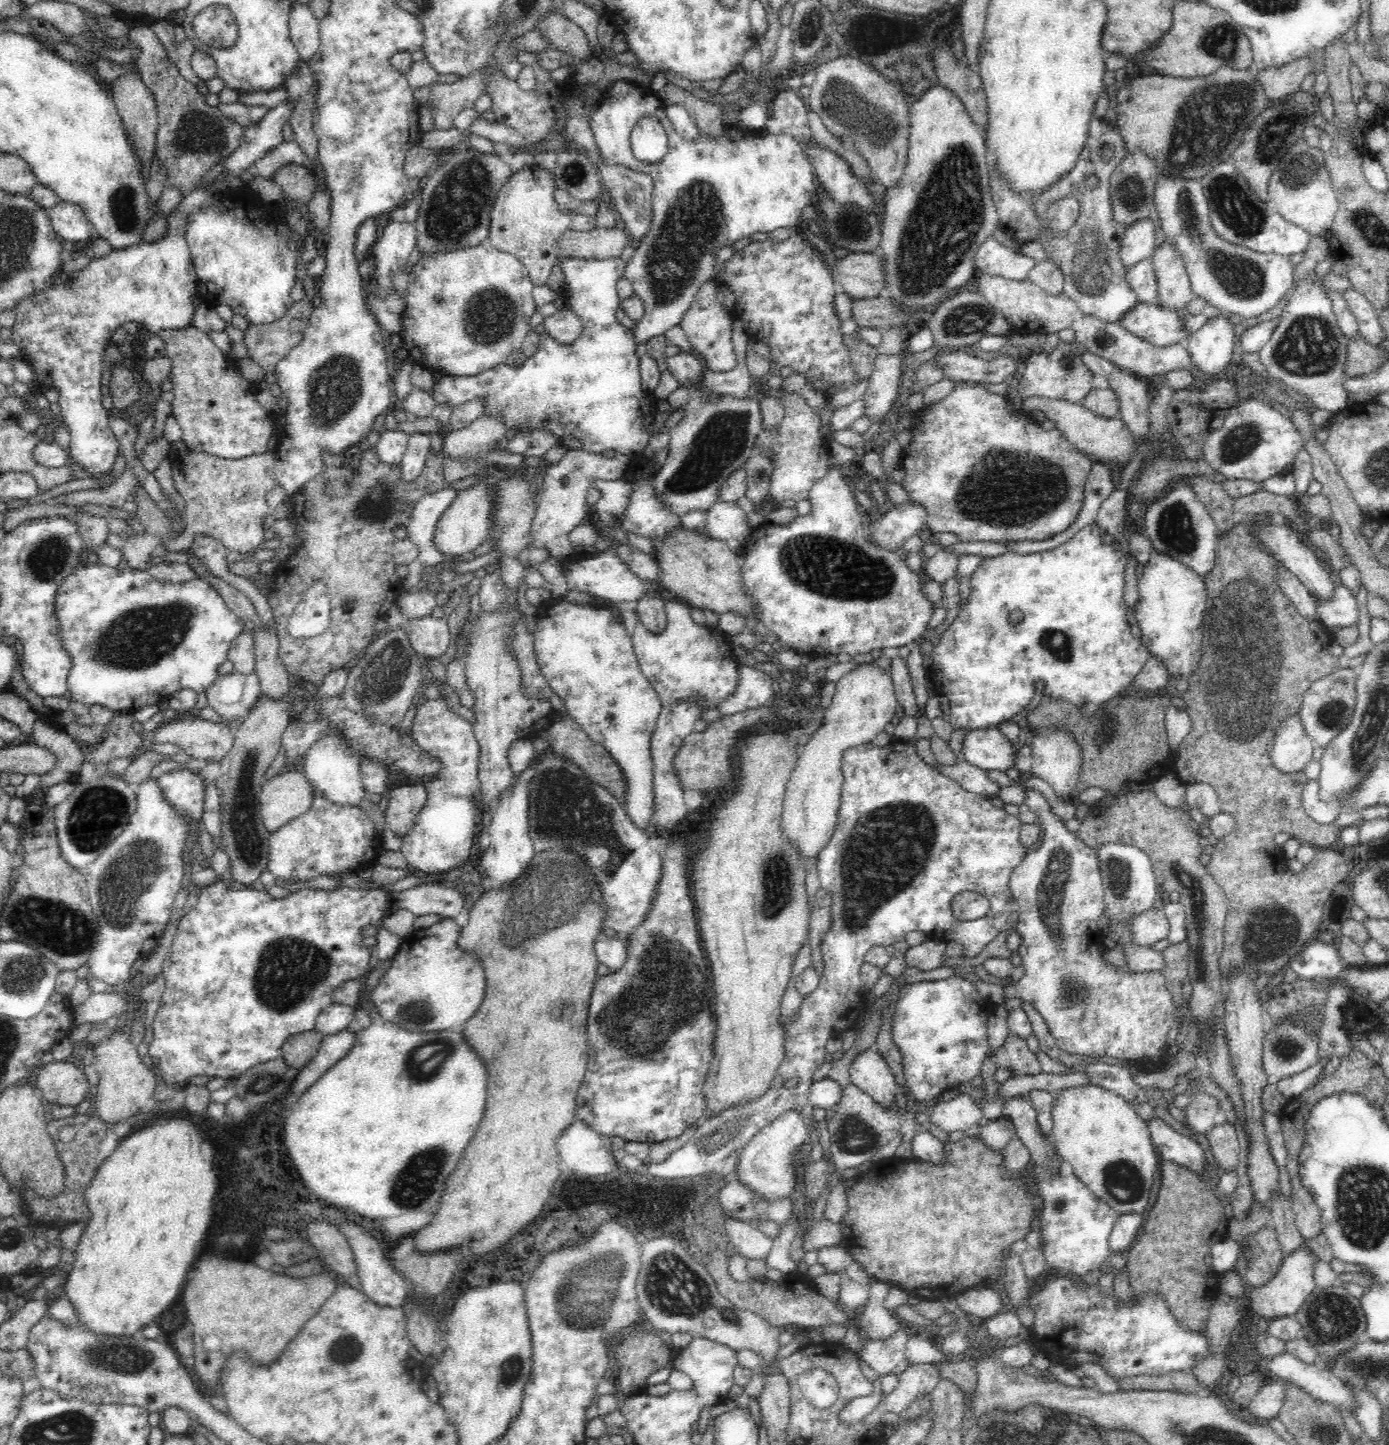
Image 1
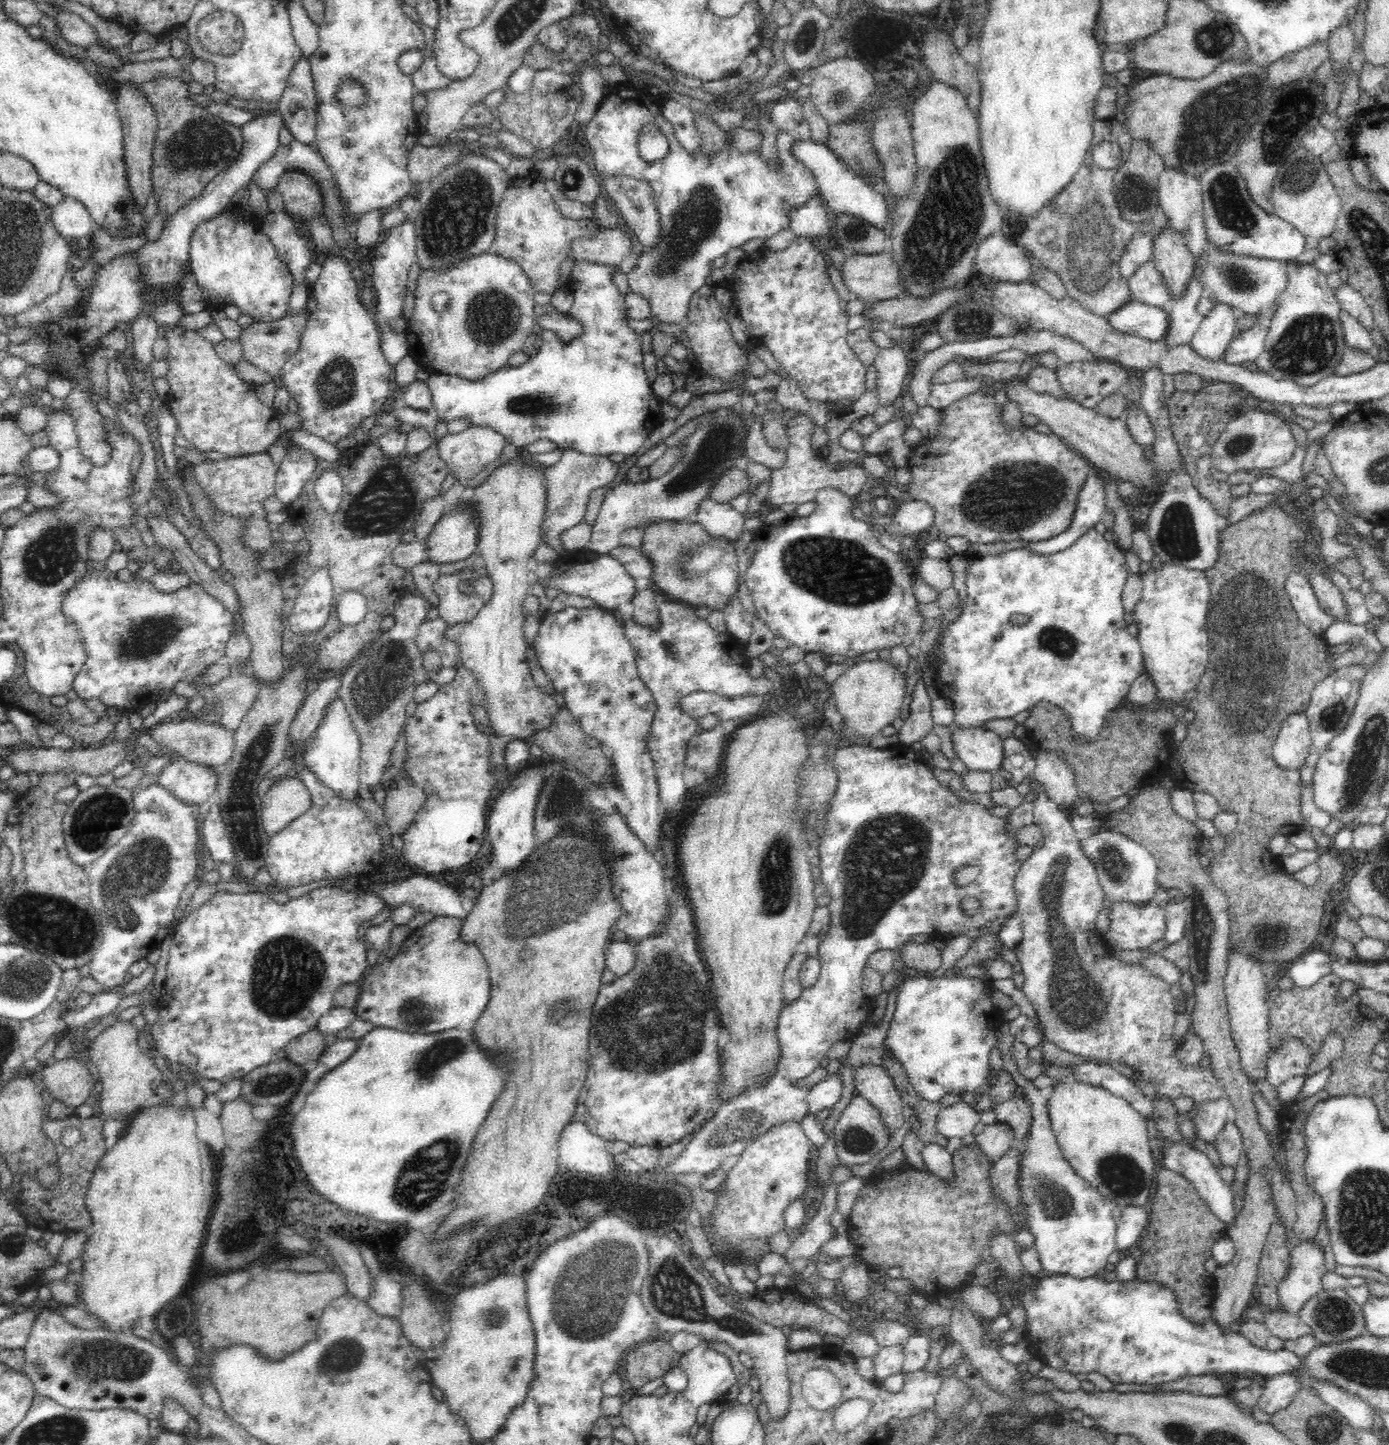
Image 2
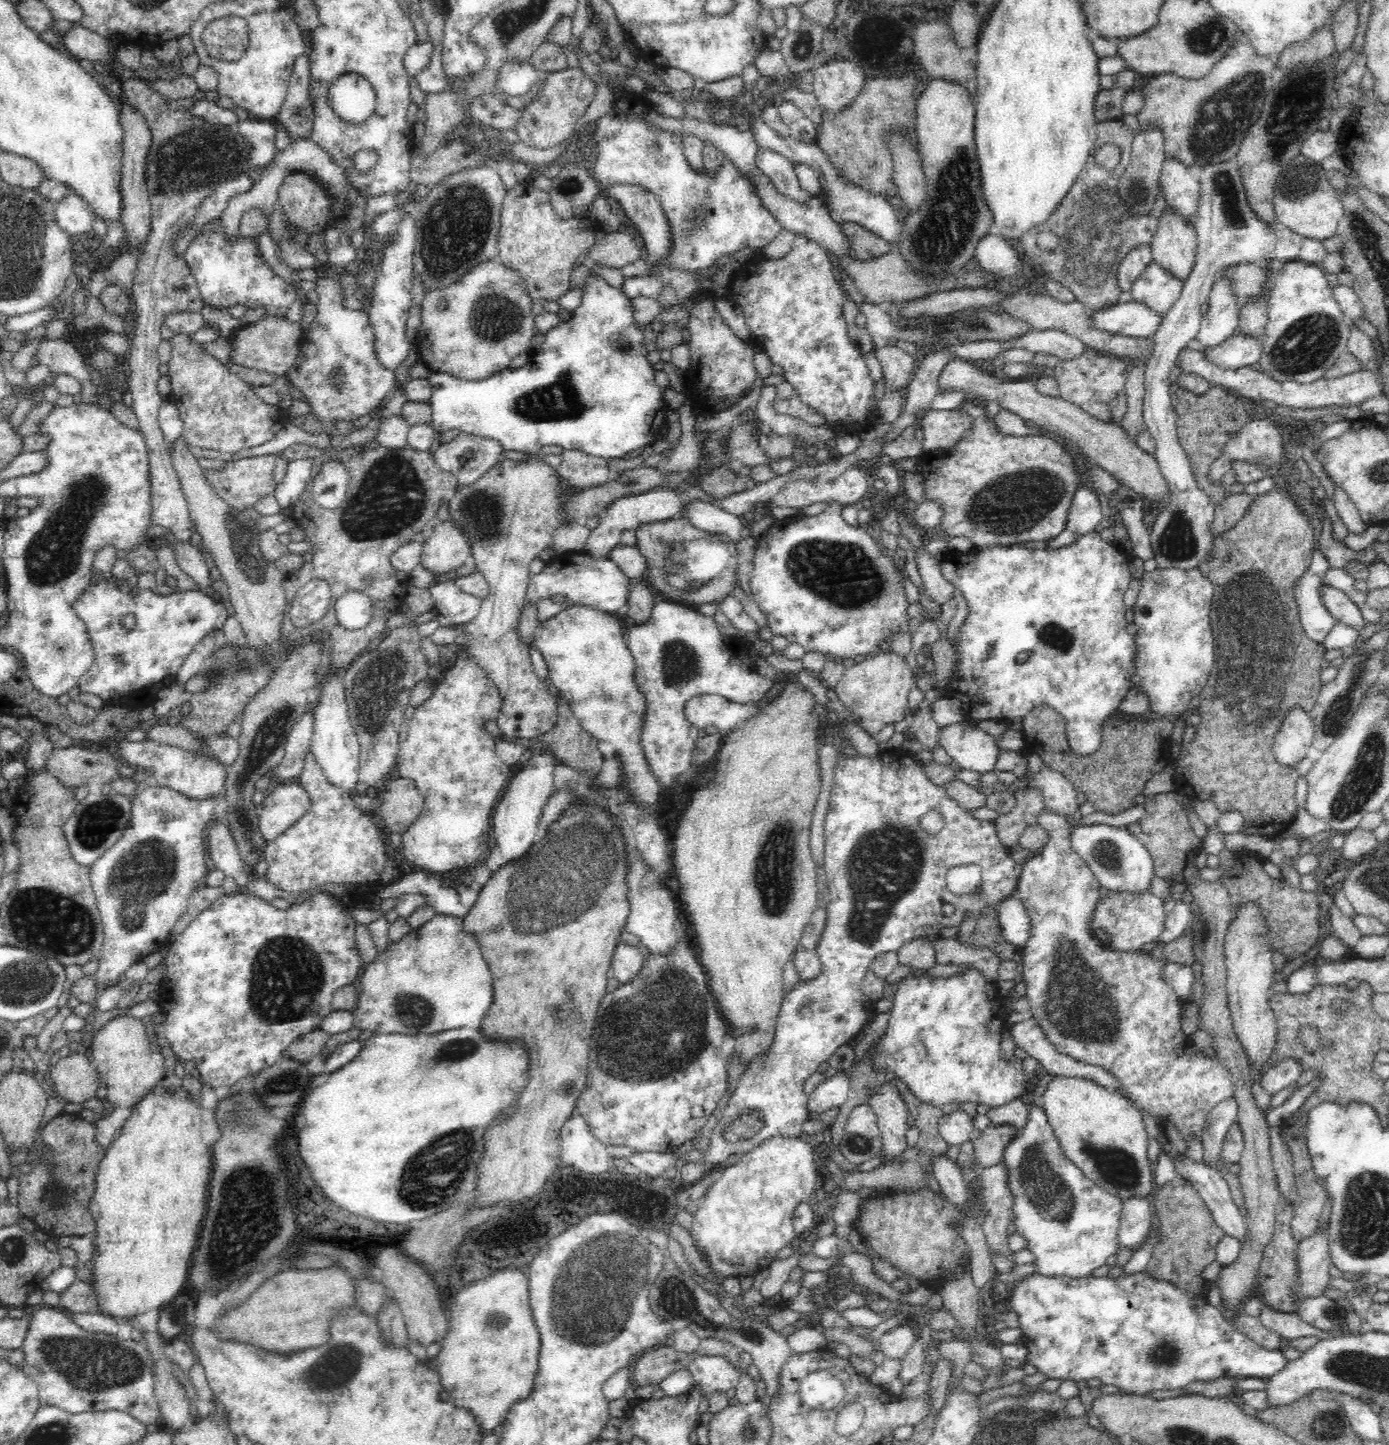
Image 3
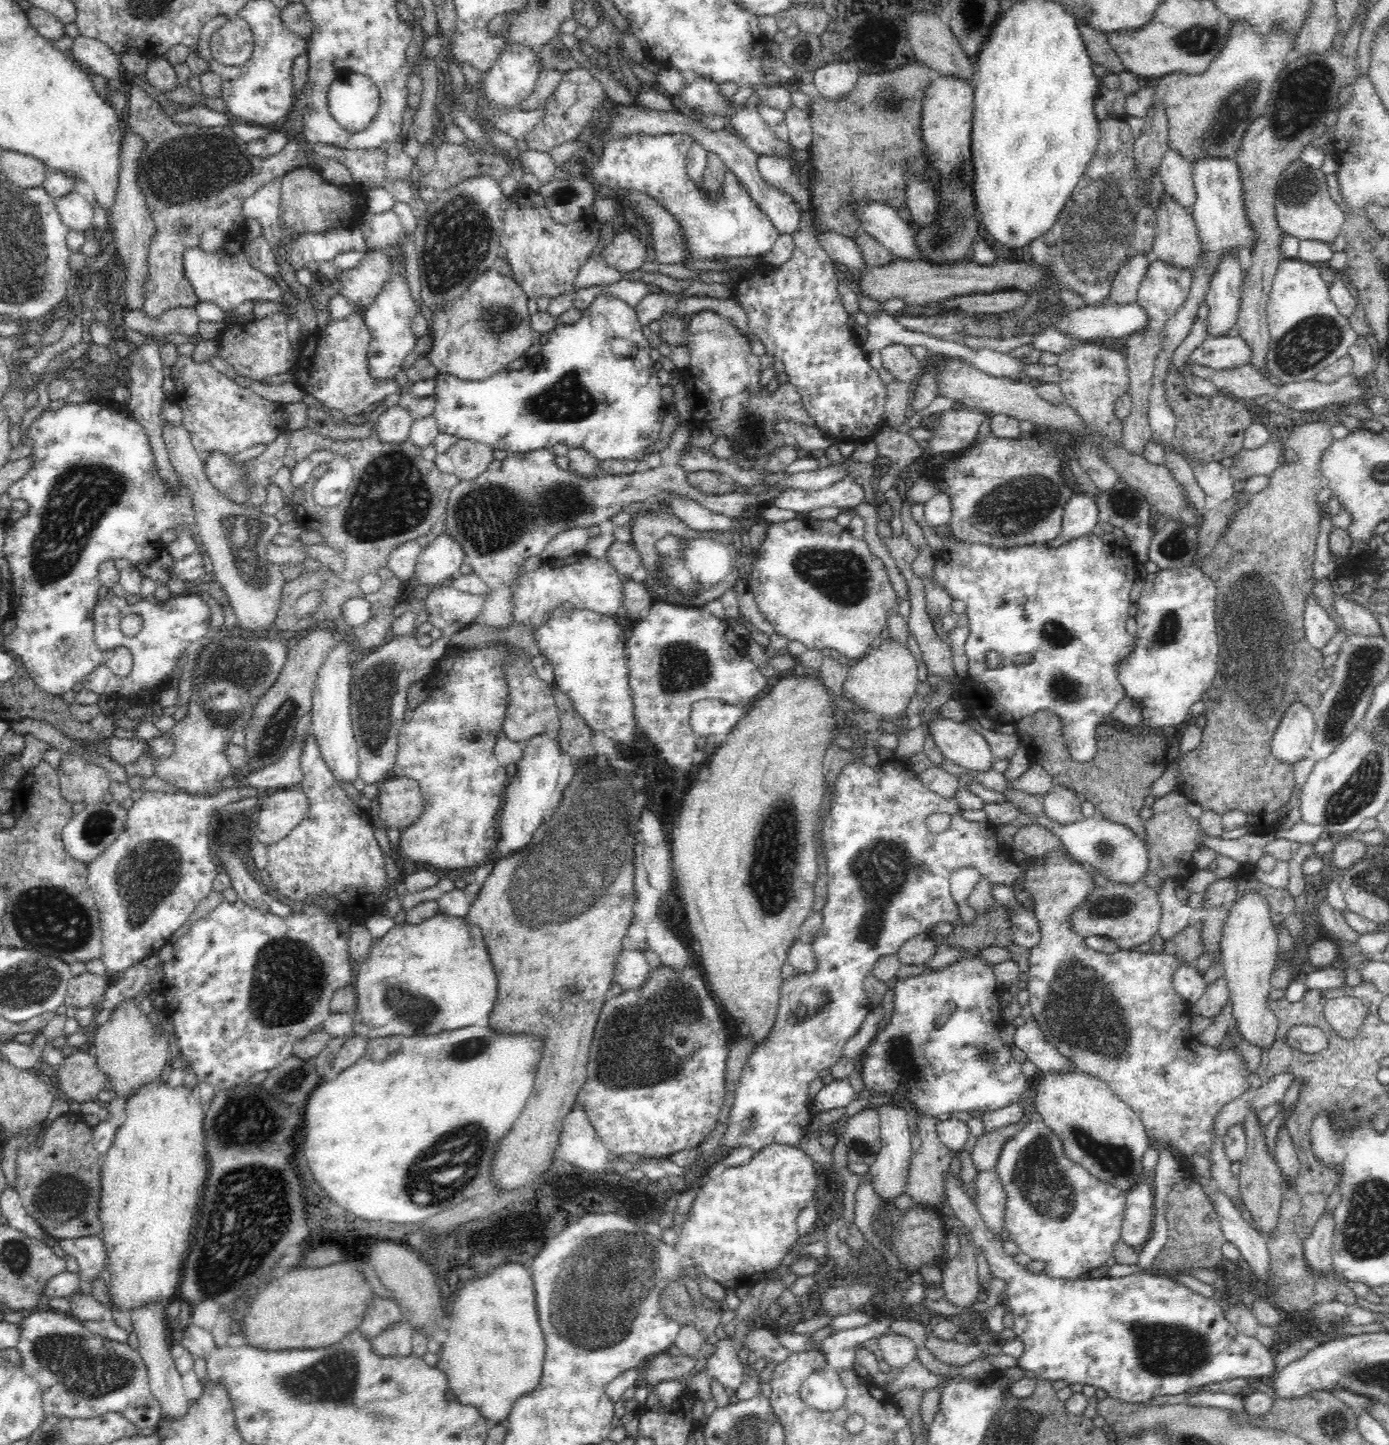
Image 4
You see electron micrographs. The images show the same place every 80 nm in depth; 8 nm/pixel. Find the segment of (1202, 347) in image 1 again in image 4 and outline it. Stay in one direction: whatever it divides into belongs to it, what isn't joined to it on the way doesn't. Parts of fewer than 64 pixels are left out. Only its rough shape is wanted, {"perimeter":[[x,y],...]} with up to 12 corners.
{"perimeter":[[1226,253],[1204,302],[1208,337],[1221,337],[1240,310],[1242,264]]}

